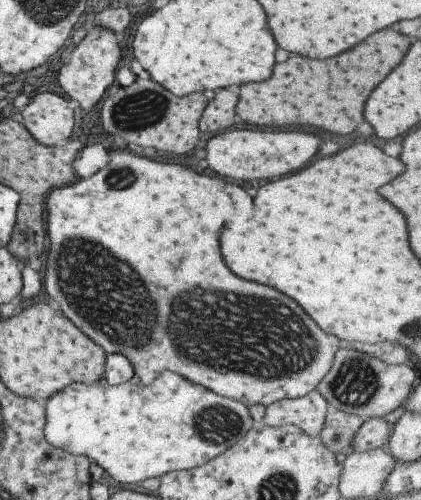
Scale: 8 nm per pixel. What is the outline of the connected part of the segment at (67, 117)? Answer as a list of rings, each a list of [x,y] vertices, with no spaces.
[[[35,92],[31,95],[31,101],[20,111],[25,129],[32,135],[35,141],[48,146],[60,145],[67,140],[71,131],[75,129],[74,105],[55,93]]]

